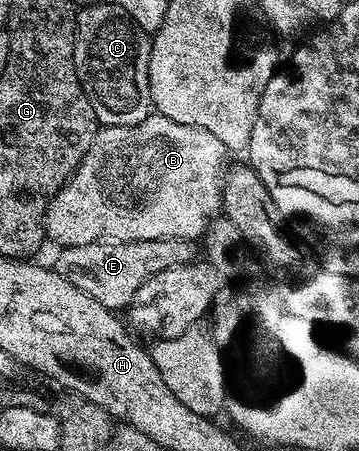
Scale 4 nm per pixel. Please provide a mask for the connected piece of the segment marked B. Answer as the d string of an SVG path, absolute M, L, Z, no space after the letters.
M151 112L135 125L99 128L76 171L46 208L46 235L58 247L93 241L147 241L184 239L197 242L222 207L222 183L228 151L212 131L176 123L160 112Z

